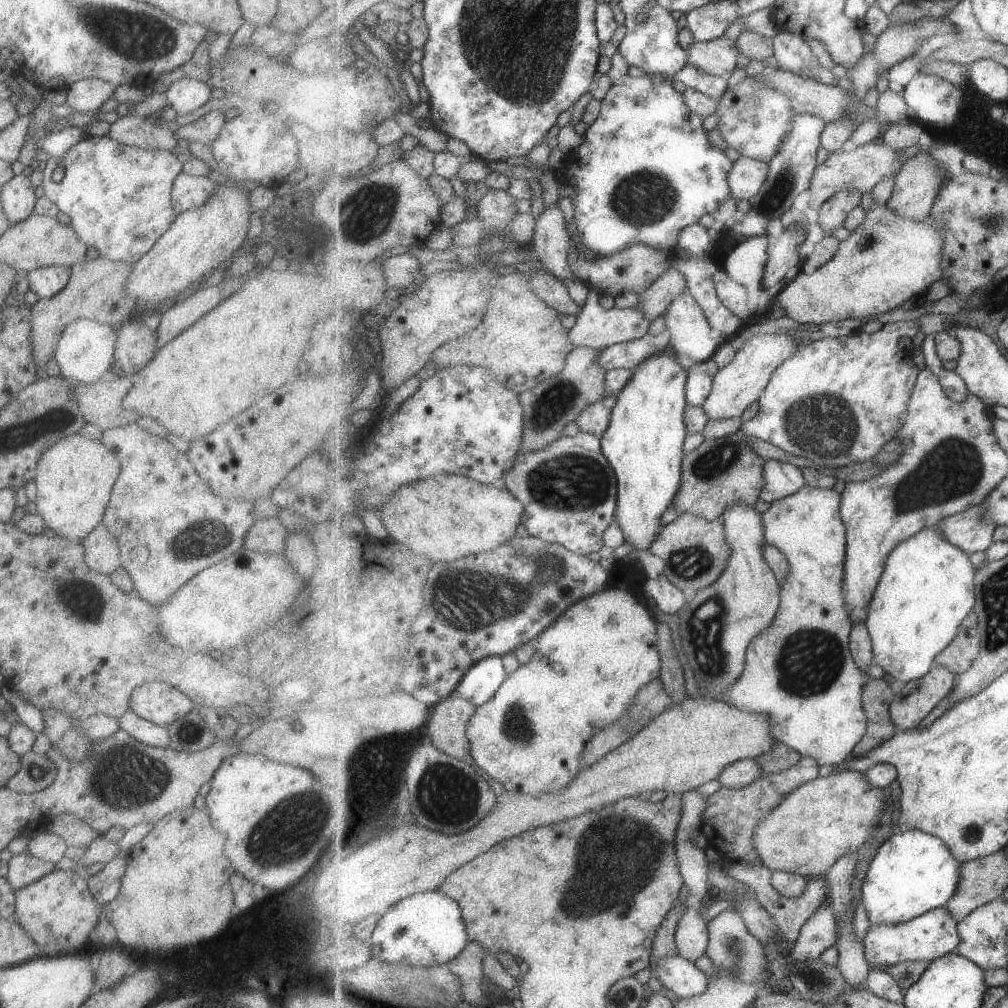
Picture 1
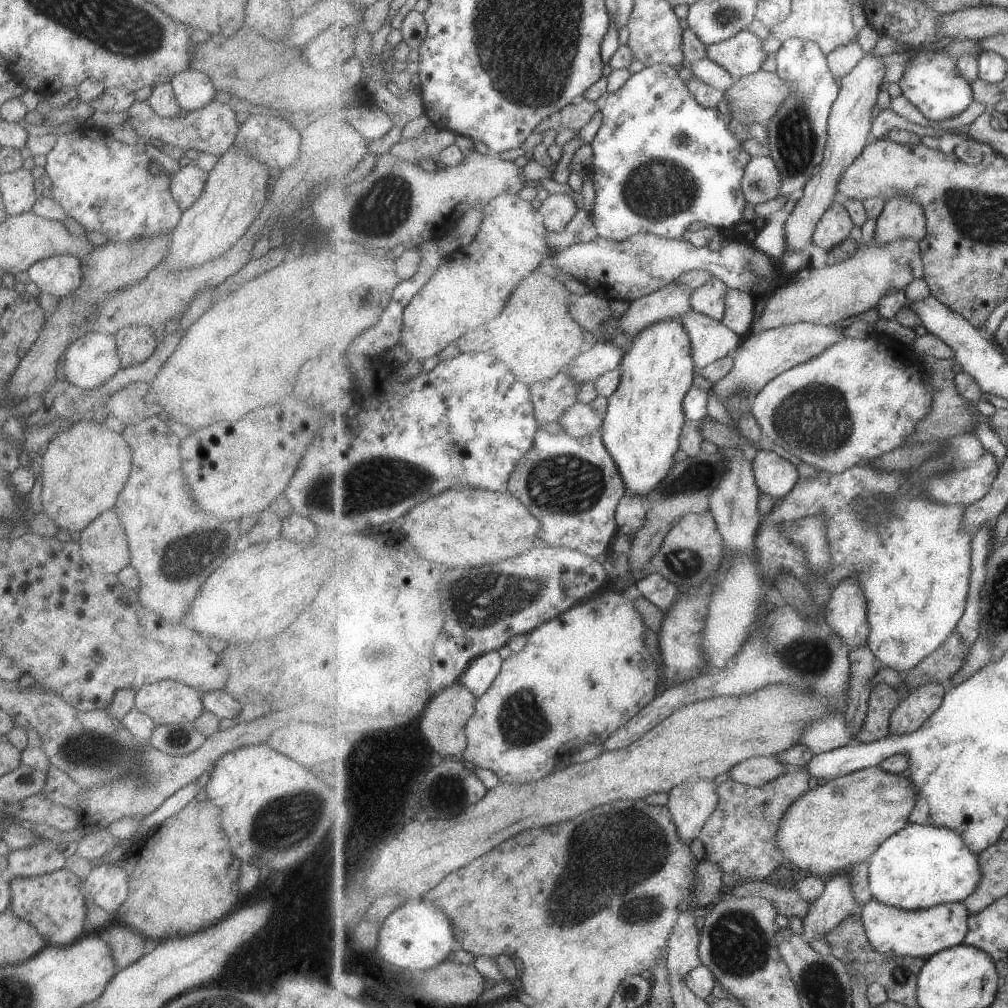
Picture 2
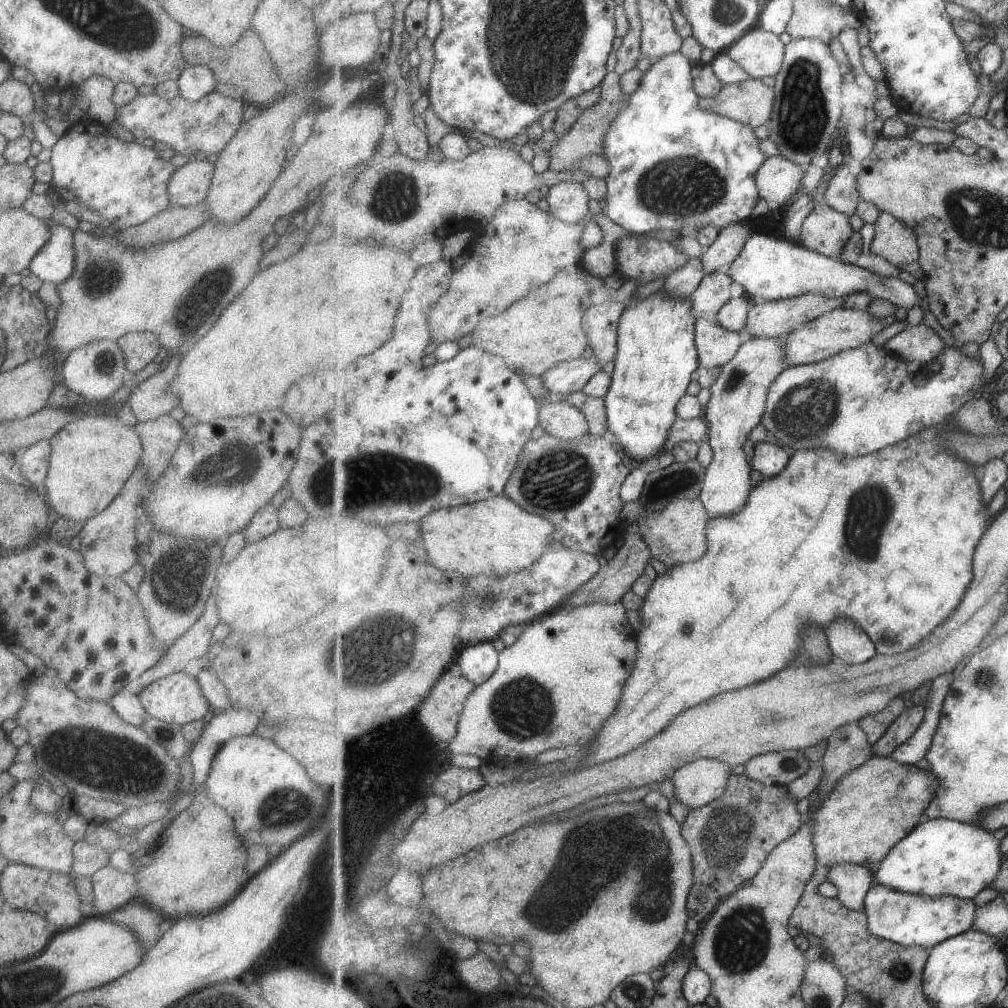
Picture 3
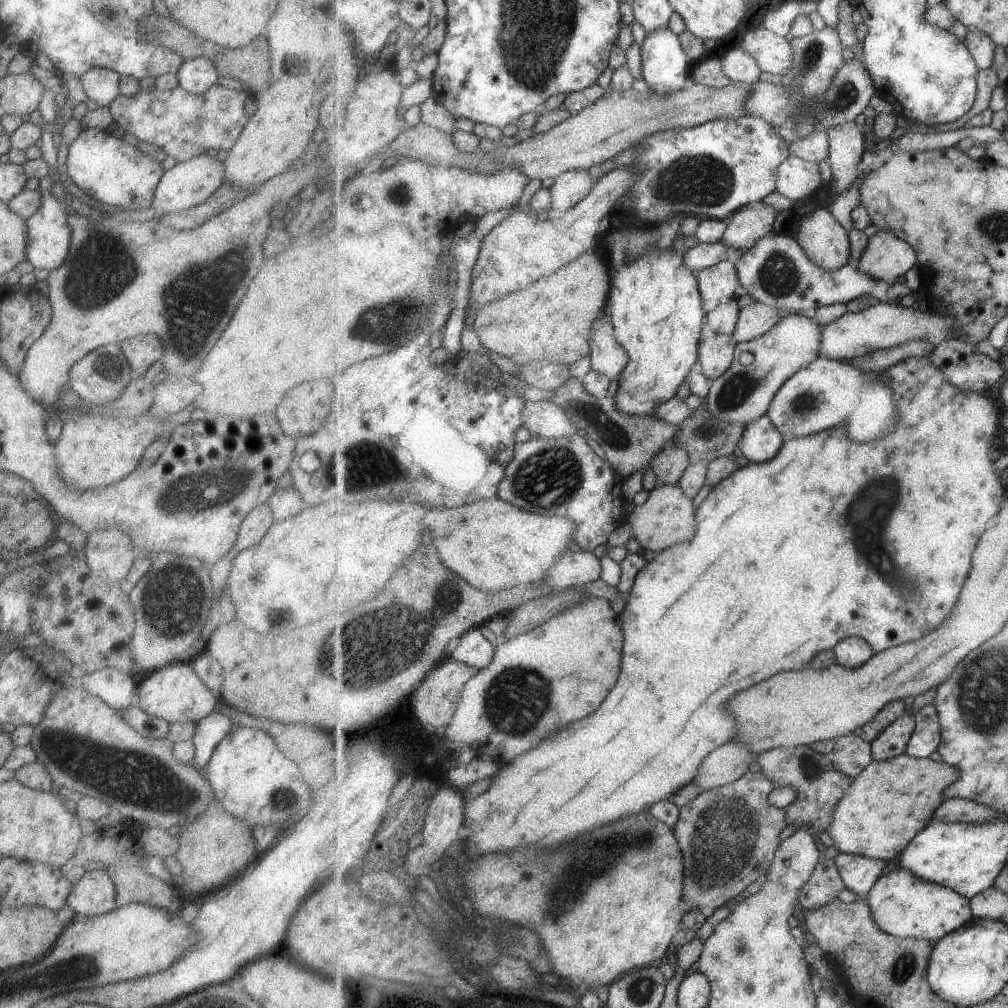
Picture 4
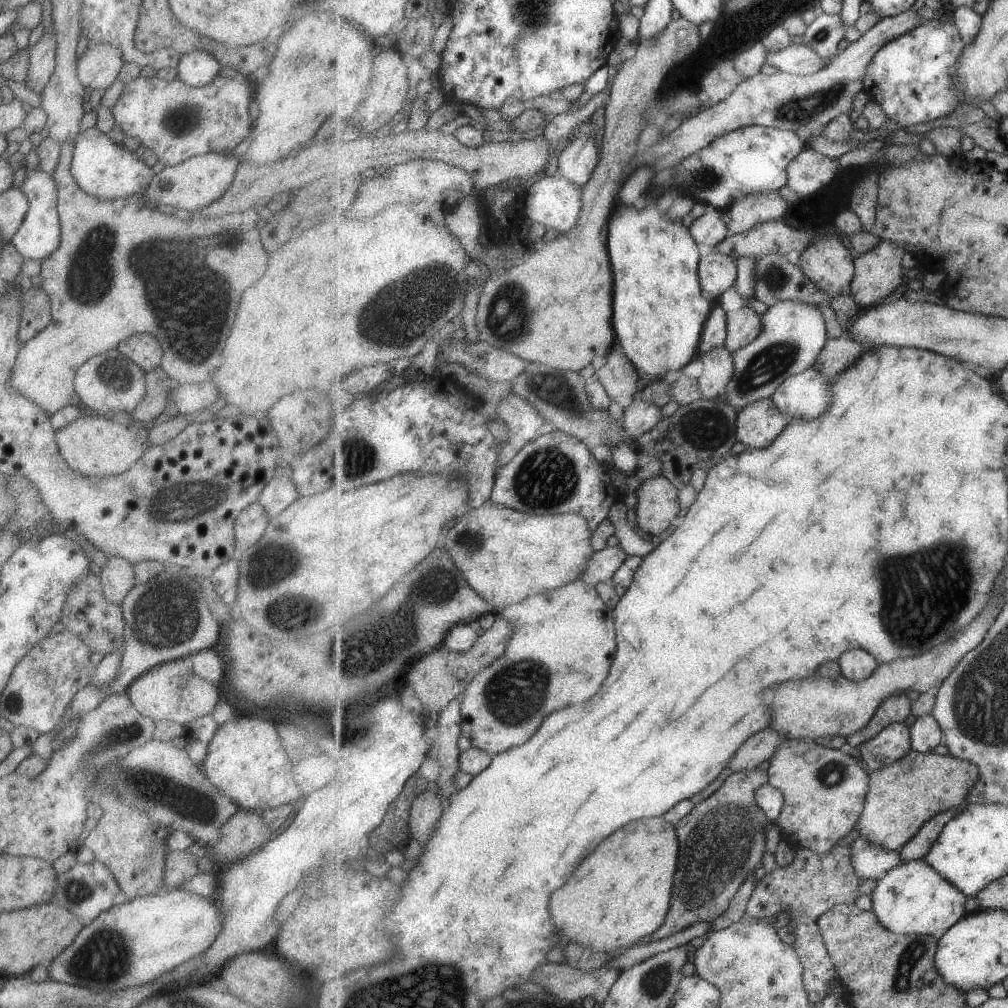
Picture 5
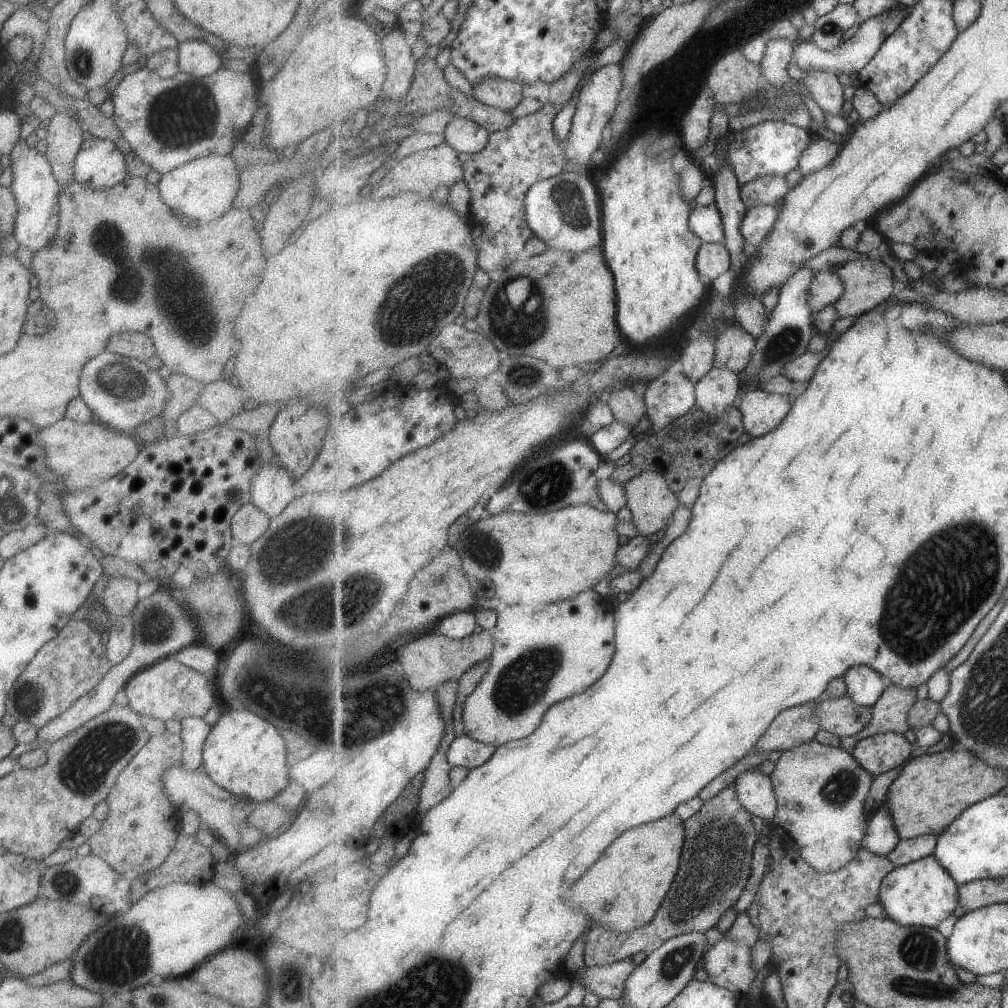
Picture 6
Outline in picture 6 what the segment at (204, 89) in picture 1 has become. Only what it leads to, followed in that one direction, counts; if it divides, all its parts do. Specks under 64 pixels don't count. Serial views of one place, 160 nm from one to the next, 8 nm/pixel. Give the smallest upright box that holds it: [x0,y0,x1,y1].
[178,40,222,78]

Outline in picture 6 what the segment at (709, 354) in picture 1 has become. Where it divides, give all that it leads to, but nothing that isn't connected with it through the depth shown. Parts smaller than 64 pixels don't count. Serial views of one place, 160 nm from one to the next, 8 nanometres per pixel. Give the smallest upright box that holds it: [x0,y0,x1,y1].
[696,367,742,416]

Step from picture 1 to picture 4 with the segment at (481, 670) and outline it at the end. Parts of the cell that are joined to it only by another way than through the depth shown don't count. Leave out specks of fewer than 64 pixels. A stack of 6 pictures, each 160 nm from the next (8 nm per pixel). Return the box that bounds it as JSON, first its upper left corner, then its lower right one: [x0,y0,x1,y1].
[449,628,496,670]

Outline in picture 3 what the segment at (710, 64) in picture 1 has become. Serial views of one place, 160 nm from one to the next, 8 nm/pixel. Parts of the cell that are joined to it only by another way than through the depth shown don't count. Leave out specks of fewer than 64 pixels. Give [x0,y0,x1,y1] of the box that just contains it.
[723,26,786,79]

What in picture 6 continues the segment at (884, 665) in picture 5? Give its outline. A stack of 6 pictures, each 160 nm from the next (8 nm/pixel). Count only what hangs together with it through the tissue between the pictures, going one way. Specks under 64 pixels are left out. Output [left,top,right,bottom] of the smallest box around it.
[817,694,872,738]

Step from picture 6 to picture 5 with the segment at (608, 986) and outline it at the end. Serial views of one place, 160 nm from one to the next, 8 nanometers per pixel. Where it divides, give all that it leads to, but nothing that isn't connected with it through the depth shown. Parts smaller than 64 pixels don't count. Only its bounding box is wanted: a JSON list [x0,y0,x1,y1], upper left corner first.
[533,964,621,1004]

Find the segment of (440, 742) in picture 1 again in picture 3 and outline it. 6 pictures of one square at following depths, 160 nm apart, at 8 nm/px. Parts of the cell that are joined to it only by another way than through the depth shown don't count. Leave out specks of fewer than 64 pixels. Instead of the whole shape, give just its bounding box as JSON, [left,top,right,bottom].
[419,669,476,745]

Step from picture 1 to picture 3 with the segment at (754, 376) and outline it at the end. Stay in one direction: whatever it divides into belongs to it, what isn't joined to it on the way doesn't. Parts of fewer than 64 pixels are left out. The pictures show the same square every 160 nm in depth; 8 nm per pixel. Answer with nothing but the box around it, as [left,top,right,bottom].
[784,309,885,367]

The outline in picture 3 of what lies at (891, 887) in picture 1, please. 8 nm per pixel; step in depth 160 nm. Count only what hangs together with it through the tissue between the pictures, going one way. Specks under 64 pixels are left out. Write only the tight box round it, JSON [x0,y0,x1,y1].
[876,819,1002,900]

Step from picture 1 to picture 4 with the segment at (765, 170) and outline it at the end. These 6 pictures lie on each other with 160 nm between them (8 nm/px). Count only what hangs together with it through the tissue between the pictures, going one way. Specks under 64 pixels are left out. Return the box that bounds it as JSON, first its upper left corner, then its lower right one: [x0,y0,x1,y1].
[776,155,826,204]

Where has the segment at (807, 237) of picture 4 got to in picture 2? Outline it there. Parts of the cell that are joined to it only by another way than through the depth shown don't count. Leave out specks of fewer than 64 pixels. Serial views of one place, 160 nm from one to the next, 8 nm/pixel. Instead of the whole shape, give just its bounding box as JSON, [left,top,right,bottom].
[813,197,854,252]

